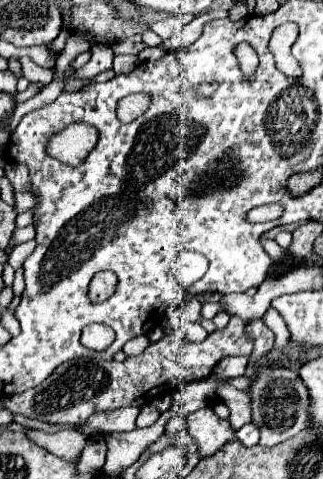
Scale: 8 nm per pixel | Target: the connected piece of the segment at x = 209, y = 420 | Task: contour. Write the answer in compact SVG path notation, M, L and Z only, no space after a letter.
M211 407L199 409L187 417L187 432L197 441L201 457L213 455L225 443L237 439L229 419L217 417Z

